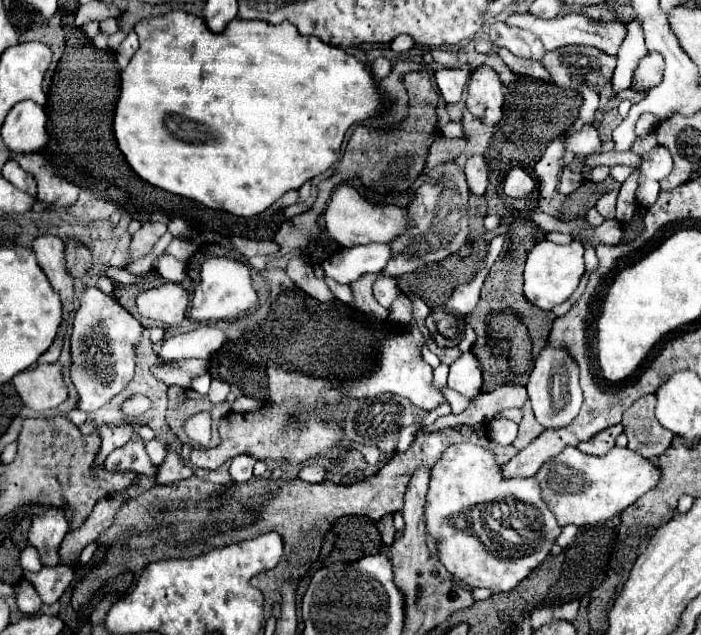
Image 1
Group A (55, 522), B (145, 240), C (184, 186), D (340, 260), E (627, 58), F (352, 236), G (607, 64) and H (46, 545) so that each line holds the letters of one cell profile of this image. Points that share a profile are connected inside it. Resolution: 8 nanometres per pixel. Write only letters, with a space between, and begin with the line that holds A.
A H
B
C
D
E
F
G

